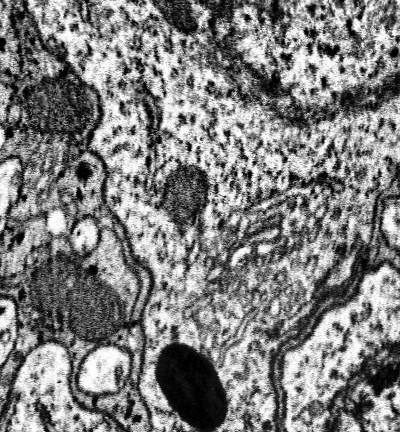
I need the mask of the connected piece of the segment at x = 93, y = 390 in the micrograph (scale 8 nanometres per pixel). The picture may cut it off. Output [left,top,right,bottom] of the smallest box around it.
[78,345,130,395]

